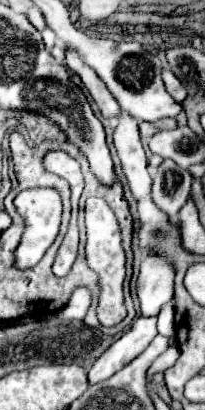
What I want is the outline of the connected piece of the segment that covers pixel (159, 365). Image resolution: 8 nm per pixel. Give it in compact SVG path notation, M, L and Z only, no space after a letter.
M170 347L164 355L160 355L160 357L152 363L152 367L150 367L150 371L148 371L148 379L150 379L154 373L158 373L158 371L166 371L168 367L172 367L172 365L176 363L178 355L180 355L180 351L178 351L176 347Z

